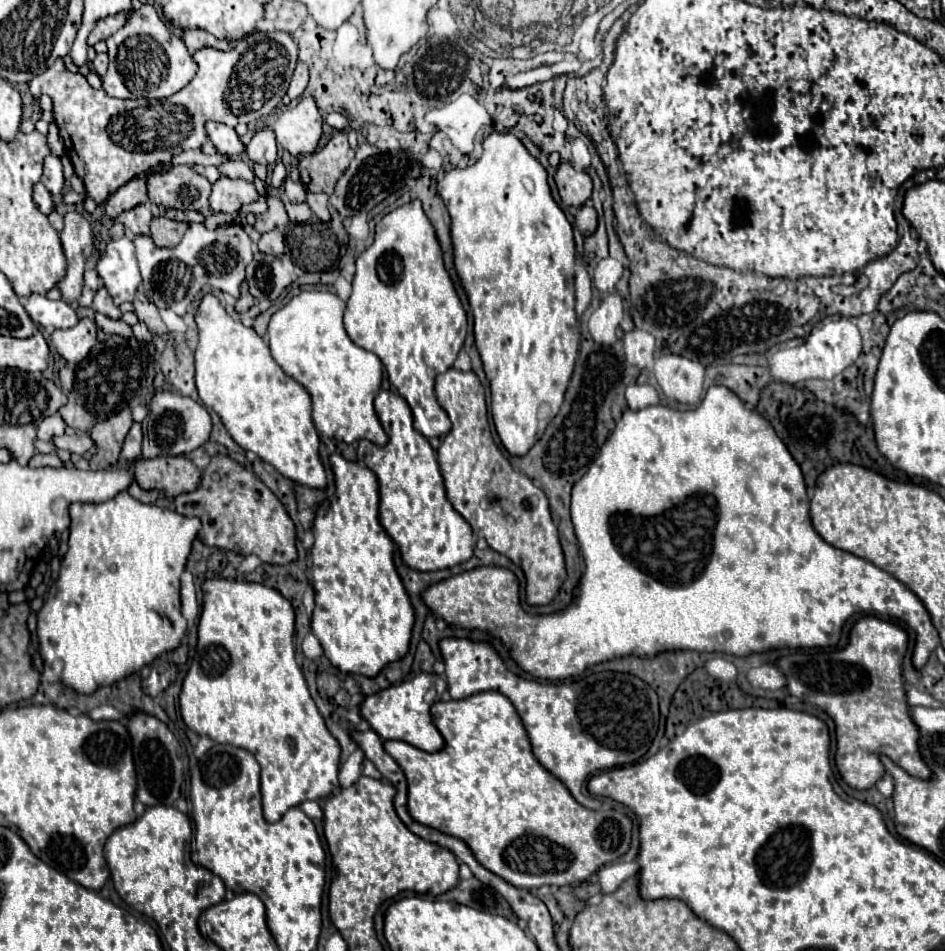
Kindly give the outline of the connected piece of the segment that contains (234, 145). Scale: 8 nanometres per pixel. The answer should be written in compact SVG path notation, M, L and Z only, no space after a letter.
M208 121L208 123L206 123L206 133L208 133L208 141L210 141L220 153L238 155L238 153L244 151L244 145L240 143L240 137L238 137L236 131L234 131L232 127L228 127L228 125Z

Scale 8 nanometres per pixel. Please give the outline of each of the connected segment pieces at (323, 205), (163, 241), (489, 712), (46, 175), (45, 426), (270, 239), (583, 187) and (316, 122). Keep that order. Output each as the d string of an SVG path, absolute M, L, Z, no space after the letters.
M308 193L308 197L306 197L306 203L310 205L312 213L314 213L318 219L322 219L324 223L328 223L328 221L330 221L328 195L324 195L324 193Z
M154 217L150 223L150 237L152 237L154 245L172 249L182 241L188 227L190 225L184 221L174 221L168 217Z
M484 691L460 701L436 701L430 713L436 729L444 737L440 751L426 753L404 741L384 741L386 753L392 755L406 775L408 811L418 823L462 839L482 867L514 887L526 889L586 881L602 865L616 861L628 851L632 819L616 809L592 811L582 807L570 791L536 761L526 729L508 697L498 691Z
M48 155L44 159L44 173L42 173L42 183L52 195L60 195L64 187L64 175L62 175L62 163L58 157Z
M54 413L54 415L46 417L46 419L42 421L42 425L38 425L38 439L50 441L50 437L62 435L64 429L66 429L66 423L62 421L60 413Z
M280 227L264 233L258 241L258 249L264 253L274 253L274 255L282 255L284 253L284 233Z
M562 161L556 169L556 175L554 175L554 181L556 181L556 187L558 187L558 193L560 193L560 199L566 203L566 205L572 205L572 207L580 207L584 205L584 201L590 197L592 193L592 179L588 177L588 173L580 173L576 171L570 163Z
M306 97L296 107L284 111L274 123L274 133L290 155L312 153L322 135L322 115L314 99Z

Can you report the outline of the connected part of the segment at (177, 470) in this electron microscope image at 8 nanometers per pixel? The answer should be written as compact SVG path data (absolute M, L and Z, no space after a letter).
M160 455L154 459L138 459L132 465L134 481L142 489L158 489L168 497L194 491L200 481L198 467L182 455Z

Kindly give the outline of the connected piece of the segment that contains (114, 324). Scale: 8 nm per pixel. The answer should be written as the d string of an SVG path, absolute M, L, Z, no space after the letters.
M96 315L96 325L98 327L102 327L104 329L104 333L108 333L108 335L122 335L122 337L130 337L132 335L132 329L130 329L130 325L128 323L124 323L122 319L110 319L110 317L106 317L106 315Z

